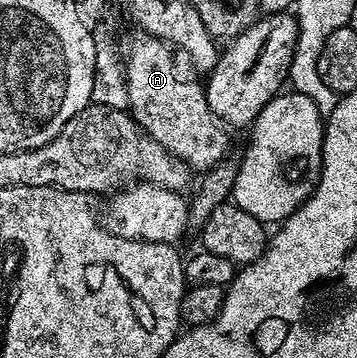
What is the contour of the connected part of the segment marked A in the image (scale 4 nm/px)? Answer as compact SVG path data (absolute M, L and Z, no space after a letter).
M139 33L128 45L127 55L125 51L125 74L129 114L145 134L196 172L206 172L223 162L228 154L228 128L213 113L204 80L184 51L155 35Z

